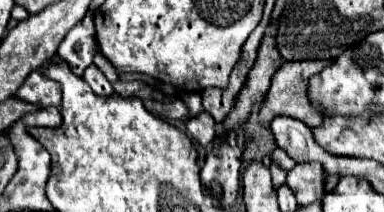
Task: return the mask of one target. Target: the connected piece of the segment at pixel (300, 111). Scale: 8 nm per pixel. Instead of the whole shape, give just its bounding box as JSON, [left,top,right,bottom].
[260,60,332,126]

